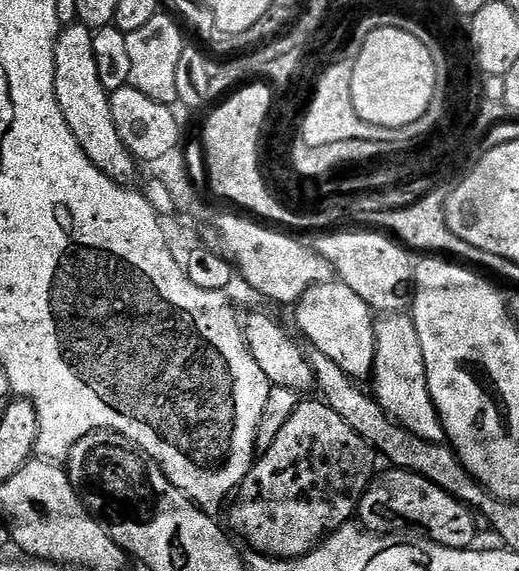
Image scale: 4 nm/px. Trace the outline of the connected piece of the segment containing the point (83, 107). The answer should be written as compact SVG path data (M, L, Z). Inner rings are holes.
M76 24L60 29L59 38L55 41L55 95L57 104L69 124L73 136L77 136L77 144L81 144L85 156L89 156L91 163L101 172L105 172L105 176L109 176L114 182L130 183L132 181L130 178L135 174L137 162L119 139L117 124L113 124L111 96L101 84L101 76L97 76L97 56L93 56L93 32L87 26Z

